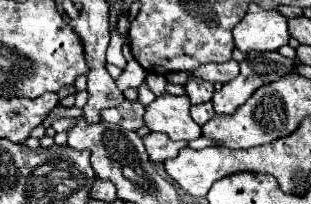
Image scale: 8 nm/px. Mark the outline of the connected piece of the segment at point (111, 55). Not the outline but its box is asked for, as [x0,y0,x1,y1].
[106,21,127,70]

